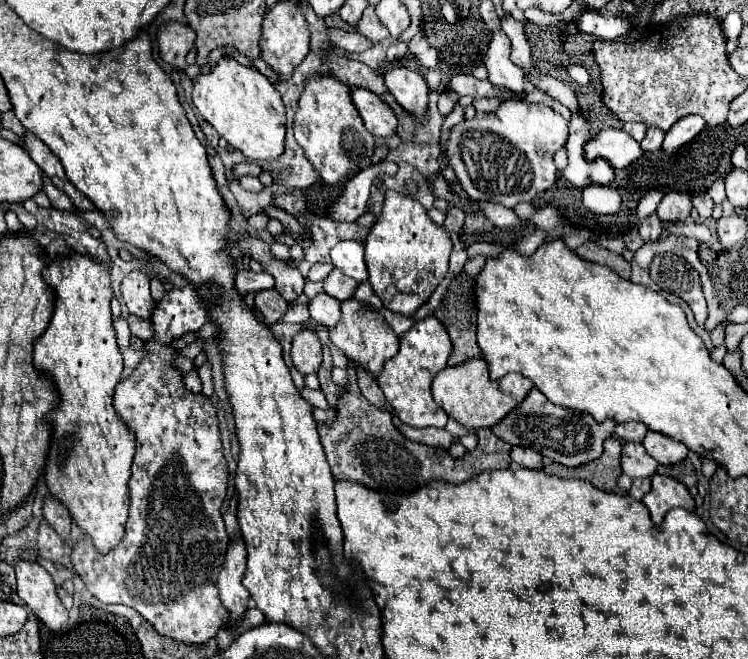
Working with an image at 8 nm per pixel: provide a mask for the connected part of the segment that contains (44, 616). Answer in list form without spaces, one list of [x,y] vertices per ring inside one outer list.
[[[20,560],[14,566],[18,578],[18,596],[50,628],[60,630],[68,622],[68,610],[62,606],[52,576],[32,560]]]

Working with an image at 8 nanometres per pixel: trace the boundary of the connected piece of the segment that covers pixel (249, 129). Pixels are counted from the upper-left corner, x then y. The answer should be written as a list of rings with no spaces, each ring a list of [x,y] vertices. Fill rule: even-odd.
[[[232,56],[218,60],[208,74],[198,74],[192,80],[192,102],[204,120],[246,158],[270,160],[284,152],[286,108],[278,90],[256,68],[244,66]]]

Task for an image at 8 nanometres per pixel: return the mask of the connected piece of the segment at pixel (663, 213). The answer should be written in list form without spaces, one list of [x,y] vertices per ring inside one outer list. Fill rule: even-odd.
[[[668,192],[664,194],[658,206],[658,218],[664,224],[670,222],[686,222],[692,210],[692,198],[686,192]]]

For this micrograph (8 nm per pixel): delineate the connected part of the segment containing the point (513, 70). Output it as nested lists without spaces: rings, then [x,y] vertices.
[[[502,30],[494,32],[490,46],[488,46],[488,52],[484,56],[484,66],[488,70],[488,80],[492,84],[506,86],[514,92],[524,90],[524,74],[510,60],[510,40]]]

